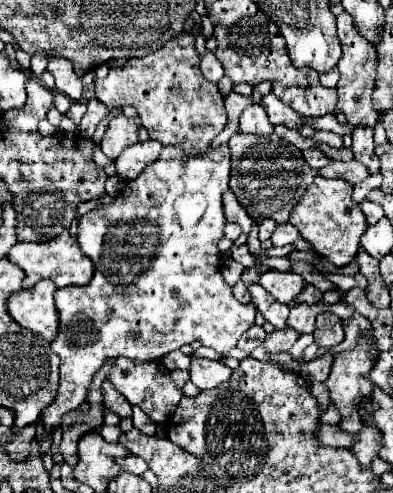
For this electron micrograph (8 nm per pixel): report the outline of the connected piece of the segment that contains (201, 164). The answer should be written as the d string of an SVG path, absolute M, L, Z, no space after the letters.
M220 144L198 156L188 156L184 150L167 146L156 164L150 164L138 178L130 180L112 204L102 204L80 218L78 244L82 252L94 260L94 276L88 286L66 286L54 294L60 330L50 344L62 362L56 402L42 412L46 428L54 430L60 426L62 416L76 410L86 400L90 380L106 358L126 356L140 362L160 360L192 340L200 340L202 346L210 346L224 356L236 346L242 332L254 324L256 306L238 302L220 274L222 256L218 240L224 236L222 230L228 222L222 210L222 194L230 188L228 182L228 144Z

